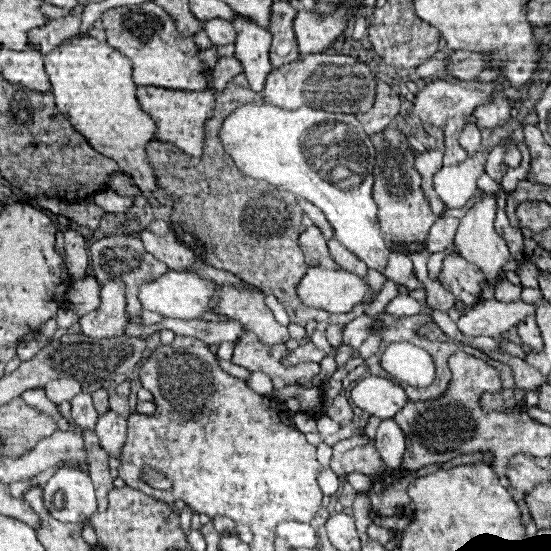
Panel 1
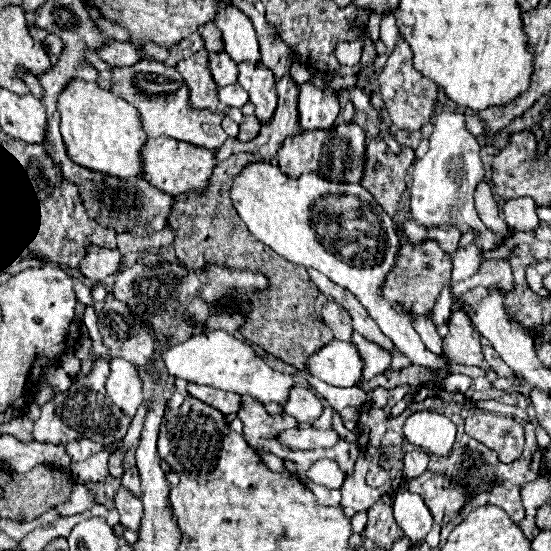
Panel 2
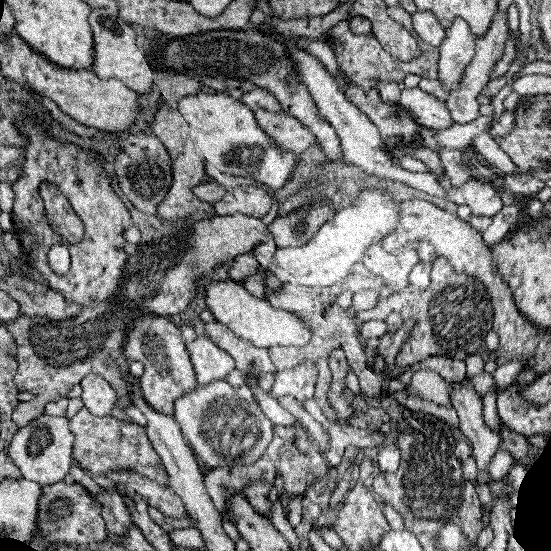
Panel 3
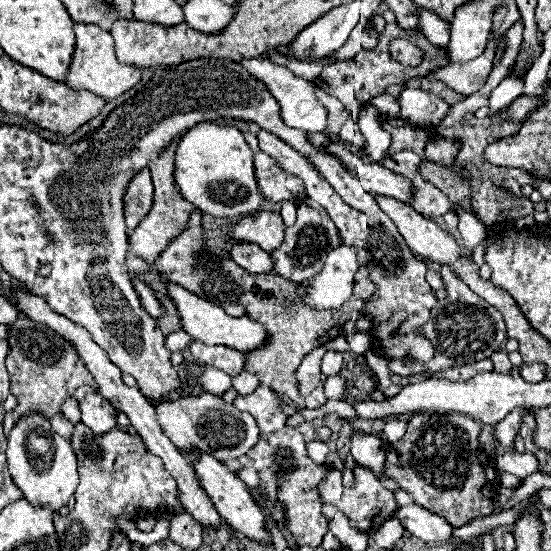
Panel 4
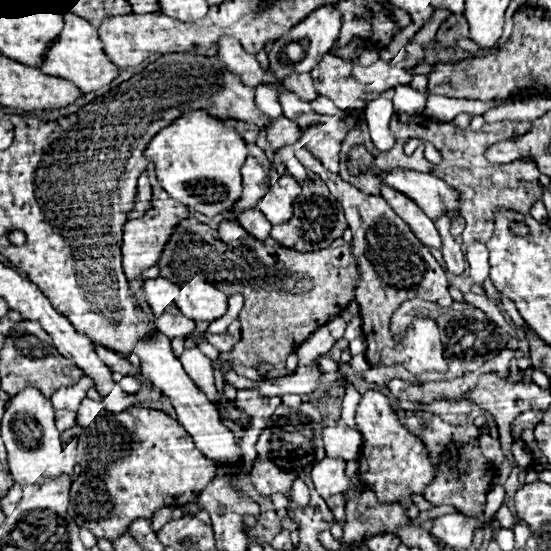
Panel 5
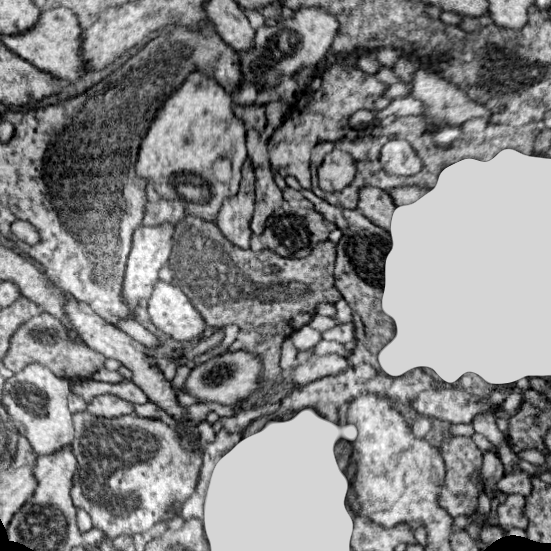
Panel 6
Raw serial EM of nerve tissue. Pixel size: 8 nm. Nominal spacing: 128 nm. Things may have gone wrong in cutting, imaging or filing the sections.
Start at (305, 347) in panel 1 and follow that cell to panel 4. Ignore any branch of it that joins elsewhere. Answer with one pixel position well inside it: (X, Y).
(205, 423)

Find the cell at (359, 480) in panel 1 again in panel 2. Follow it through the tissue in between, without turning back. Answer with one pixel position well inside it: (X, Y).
(402, 547)

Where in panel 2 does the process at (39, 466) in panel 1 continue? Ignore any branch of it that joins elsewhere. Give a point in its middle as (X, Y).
(81, 500)

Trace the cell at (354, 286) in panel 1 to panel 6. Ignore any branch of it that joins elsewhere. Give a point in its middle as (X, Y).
(173, 314)

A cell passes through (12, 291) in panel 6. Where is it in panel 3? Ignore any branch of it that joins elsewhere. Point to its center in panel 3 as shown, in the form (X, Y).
(7, 309)

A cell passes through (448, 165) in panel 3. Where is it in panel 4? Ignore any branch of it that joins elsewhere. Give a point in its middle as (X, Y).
(473, 233)

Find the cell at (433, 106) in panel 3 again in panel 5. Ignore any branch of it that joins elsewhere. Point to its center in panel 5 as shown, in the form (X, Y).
(407, 99)

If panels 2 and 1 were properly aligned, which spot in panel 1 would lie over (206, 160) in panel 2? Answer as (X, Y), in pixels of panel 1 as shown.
(188, 101)

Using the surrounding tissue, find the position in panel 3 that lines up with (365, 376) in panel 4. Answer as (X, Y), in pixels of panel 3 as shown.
(375, 401)

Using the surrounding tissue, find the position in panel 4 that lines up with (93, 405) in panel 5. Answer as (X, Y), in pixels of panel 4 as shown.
(101, 406)

